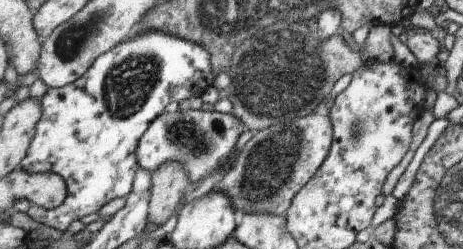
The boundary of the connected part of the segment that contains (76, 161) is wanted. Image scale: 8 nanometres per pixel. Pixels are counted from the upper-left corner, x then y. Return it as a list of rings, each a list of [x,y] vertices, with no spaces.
[[[144,26],[144,28],[140,28],[140,30],[136,32],[134,38],[130,38],[128,42],[116,46],[114,50],[110,50],[108,54],[104,54],[102,58],[98,58],[98,60],[94,62],[92,70],[88,70],[88,74],[84,74],[84,78],[80,78],[80,80],[74,82],[72,86],[58,88],[58,90],[56,90],[56,88],[48,88],[48,92],[44,94],[44,98],[40,98],[42,104],[44,104],[44,118],[42,118],[42,122],[38,124],[38,132],[36,132],[34,142],[32,142],[32,150],[28,152],[28,158],[24,158],[22,168],[28,170],[28,172],[32,172],[32,174],[60,174],[60,176],[68,182],[68,198],[66,198],[64,206],[60,206],[60,208],[56,208],[56,210],[46,210],[46,208],[42,208],[42,206],[30,206],[30,210],[28,210],[26,214],[28,214],[32,220],[40,222],[40,224],[46,224],[46,226],[52,226],[52,228],[58,228],[58,230],[64,232],[74,220],[80,220],[82,216],[92,214],[92,212],[98,214],[98,210],[100,210],[102,206],[106,206],[110,200],[114,200],[114,198],[118,198],[118,196],[128,198],[128,196],[132,194],[134,186],[136,186],[138,170],[142,168],[142,166],[140,166],[140,158],[138,158],[140,140],[144,138],[144,134],[148,132],[148,128],[152,126],[152,122],[156,122],[156,120],[164,114],[164,110],[168,108],[168,104],[172,104],[172,102],[178,102],[178,104],[180,104],[182,100],[188,100],[188,98],[192,98],[192,96],[202,96],[202,94],[206,92],[206,88],[214,84],[214,80],[216,80],[216,76],[212,74],[212,52],[210,52],[206,46],[202,46],[202,44],[198,44],[198,42],[192,42],[192,40],[186,40],[186,38],[180,38],[180,36],[174,36],[174,34],[168,34],[168,32],[162,32],[162,30],[150,30],[148,26]]]

